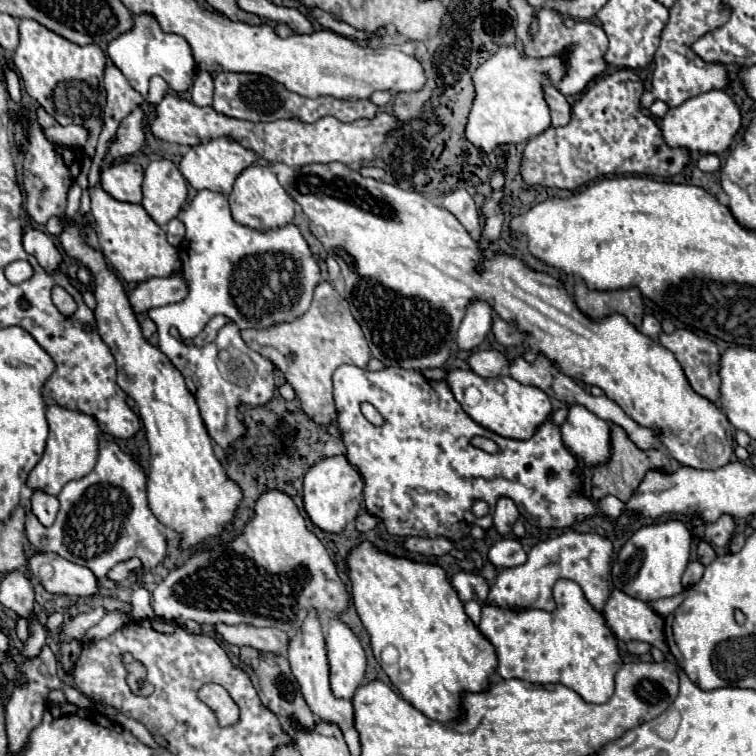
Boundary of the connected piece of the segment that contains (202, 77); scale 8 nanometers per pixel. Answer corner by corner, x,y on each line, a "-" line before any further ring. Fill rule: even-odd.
205,70
197,72
197,76
193,80
191,96
197,106
209,106
213,102
213,78
209,72
205,72

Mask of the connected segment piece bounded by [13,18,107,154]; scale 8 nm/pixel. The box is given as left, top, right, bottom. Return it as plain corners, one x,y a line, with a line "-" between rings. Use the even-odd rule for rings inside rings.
19,20
19,46
13,52
15,72
21,76
27,94
35,98
49,114
53,114
61,126
81,124
91,130
87,140
87,154
95,152
97,136
103,126
105,92
95,72
103,72
101,68
105,68
105,60
107,58
97,44
79,46
47,30
35,20

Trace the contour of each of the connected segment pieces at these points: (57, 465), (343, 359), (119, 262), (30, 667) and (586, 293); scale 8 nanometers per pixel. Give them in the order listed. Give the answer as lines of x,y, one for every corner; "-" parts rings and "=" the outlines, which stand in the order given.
57,404
47,408
47,422
49,422
47,446
45,446
41,460
31,470
27,484
33,490
43,490
47,494
57,496
59,490
67,482
75,478
83,478
83,474
89,474
91,466
95,466
95,458
99,454
99,448
97,448
99,426
97,426
95,416
83,414
79,410
71,410
65,406
57,406
=
329,282
315,286
313,302
307,314
295,318
295,322
281,322
279,326
269,326
267,330
241,330
241,338
251,350
271,360
275,368
283,372
285,382
293,386
303,412
323,426
337,418
337,410
333,406
333,372
341,364
355,364
365,368
371,358
361,326
351,316
347,302
=
101,186
89,188
89,194
101,252
121,278
125,278
127,282
143,282
153,276
163,278
175,270
181,270
177,250
167,242
163,228
153,222
153,218
143,210
141,204
119,202
111,198
111,194
107,194
=
45,646
35,660
29,660
29,662
21,664
21,682
15,686
15,690
13,690
13,694
7,702
7,708
5,708
5,728
7,728
7,740
9,740
7,750
11,754
19,754
25,748
25,744
29,742
29,734
31,734
33,728
39,726
39,722
43,718
43,708
47,706
49,692
54,689
62,690
67,701
79,708
86,709
93,705
91,699
75,688
61,682
61,678
57,674
57,658
51,652
51,648
=
579,280
575,284
575,304
591,320
603,320
611,314
623,314
635,328
641,328
643,296
637,288
597,292
587,290
587,286

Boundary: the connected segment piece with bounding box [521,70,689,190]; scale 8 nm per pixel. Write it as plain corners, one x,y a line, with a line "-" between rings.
617,70
583,92
581,100
575,102
571,112
571,122
563,128
547,128
543,134
531,138
523,152
521,176
527,184
553,186
563,190
577,190
591,180
605,174
645,174
645,176
675,176
689,162
689,152
683,148
669,148
661,136
657,122
641,112
639,98
643,94
643,84
633,70

